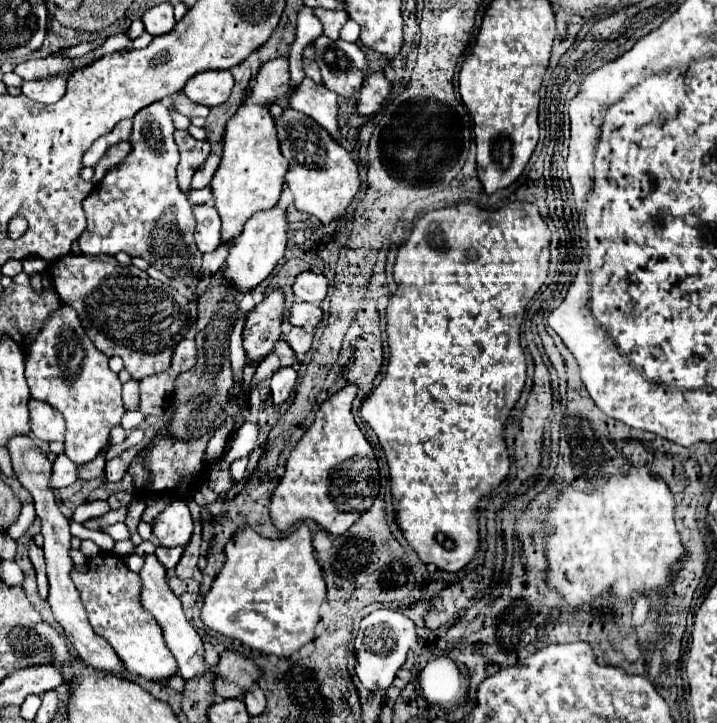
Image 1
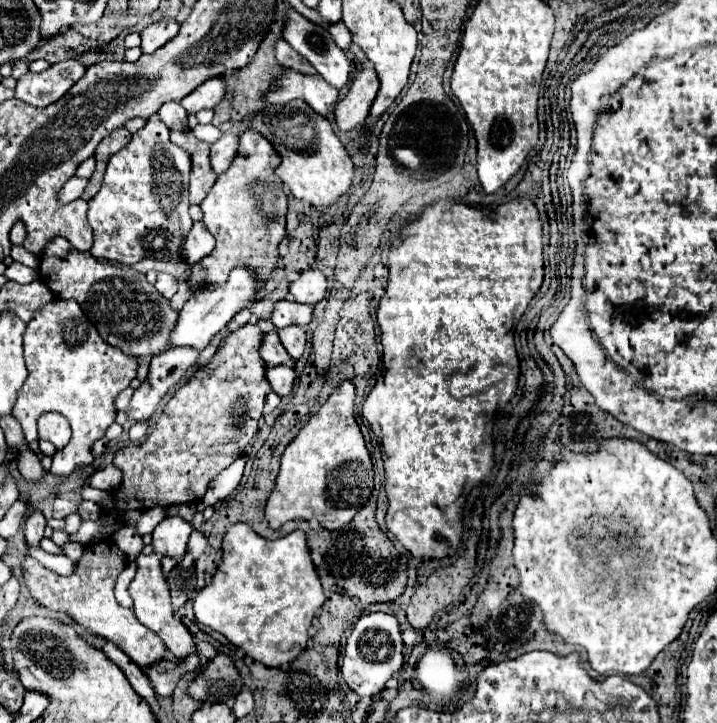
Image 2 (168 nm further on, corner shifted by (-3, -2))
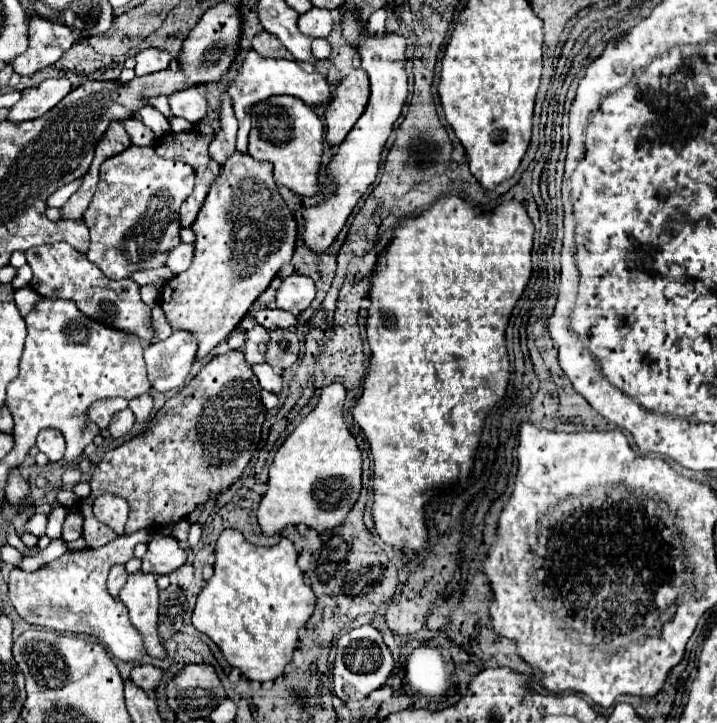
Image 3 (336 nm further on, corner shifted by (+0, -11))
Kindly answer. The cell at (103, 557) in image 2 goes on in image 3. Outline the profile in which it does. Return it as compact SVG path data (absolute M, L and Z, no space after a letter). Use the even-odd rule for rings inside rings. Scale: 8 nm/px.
M146 529L134 531L132 535L118 535L112 543L100 547L100 549L84 549L84 551L68 551L62 557L58 557L56 561L52 561L50 565L46 565L44 569L34 572L21 571L15 567L9 576L8 595L16 613L28 621L30 625L38 625L38 627L46 627L52 631L60 631L60 633L84 633L84 635L94 635L96 639L100 639L104 645L108 645L108 651L120 659L120 661L140 661L146 651L142 647L142 639L140 633L134 629L134 625L128 619L128 609L110 597L110 593L106 591L106 577L112 565L116 563L126 563L128 559L134 557L134 547L138 543L148 543L152 539L152 533Z

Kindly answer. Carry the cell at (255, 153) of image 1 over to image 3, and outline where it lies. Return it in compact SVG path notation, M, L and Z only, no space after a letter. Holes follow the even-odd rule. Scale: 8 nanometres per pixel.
M232 153L210 187L192 231L196 235L192 265L164 285L162 307L174 331L196 335L196 359L202 359L236 329L278 269L290 263L296 219L276 191L272 165Z

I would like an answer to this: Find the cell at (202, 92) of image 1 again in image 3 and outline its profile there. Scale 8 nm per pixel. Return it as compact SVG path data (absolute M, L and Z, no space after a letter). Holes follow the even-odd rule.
M188 87L180 93L172 93L172 97L168 97L168 105L172 115L184 117L190 123L198 123L206 117L206 99L198 87Z

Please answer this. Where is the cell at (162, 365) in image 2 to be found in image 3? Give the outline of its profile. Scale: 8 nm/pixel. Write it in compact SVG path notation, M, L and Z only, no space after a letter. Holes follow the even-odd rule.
M130 409L118 411L118 413L112 417L112 423L108 425L110 435L112 435L112 437L122 437L122 435L126 435L126 433L132 429L132 421L134 421L134 417L132 417L132 411L130 411Z

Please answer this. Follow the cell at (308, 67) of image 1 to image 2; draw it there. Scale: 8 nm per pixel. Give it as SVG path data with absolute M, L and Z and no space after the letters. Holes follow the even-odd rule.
M279 40L277 42L275 52L277 52L277 62L279 64L283 64L287 68L293 68L293 70L297 70L301 74L307 74L307 76L315 76L317 74L315 68L299 52L295 52L285 40Z

